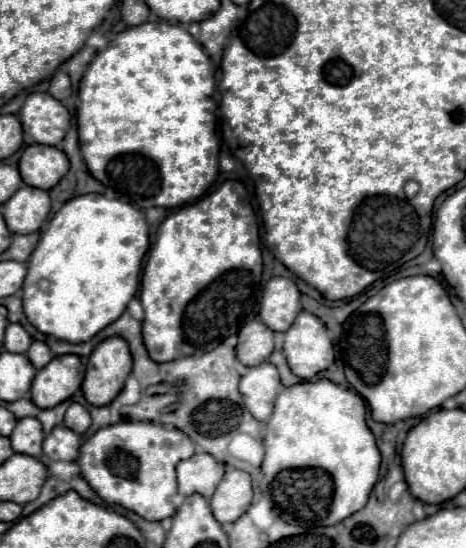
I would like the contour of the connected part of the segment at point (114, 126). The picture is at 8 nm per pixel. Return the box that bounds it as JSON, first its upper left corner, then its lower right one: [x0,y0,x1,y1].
[78,22,218,208]

